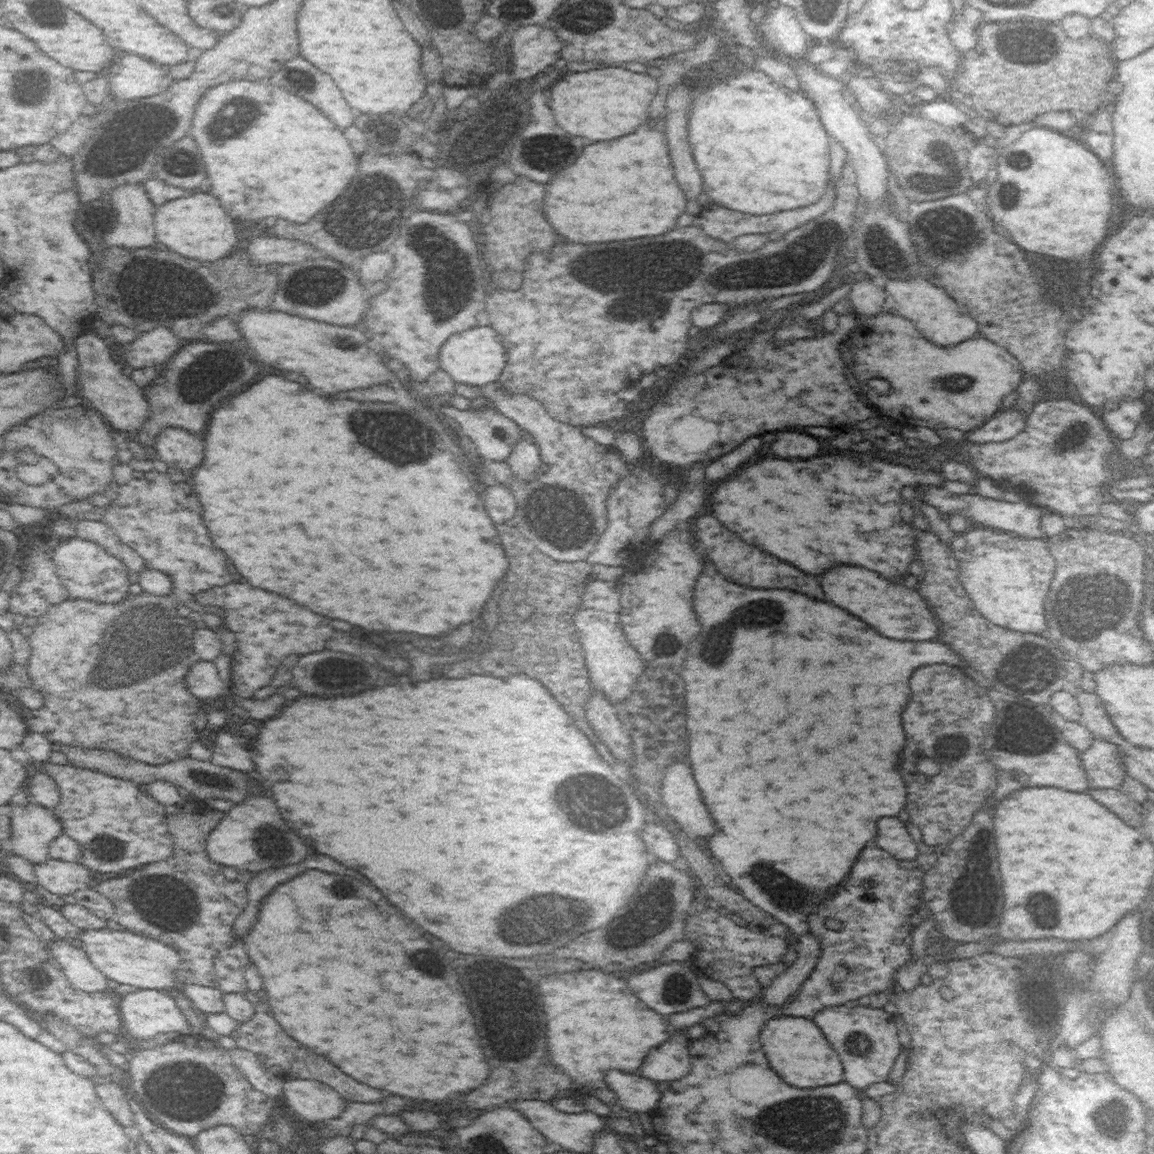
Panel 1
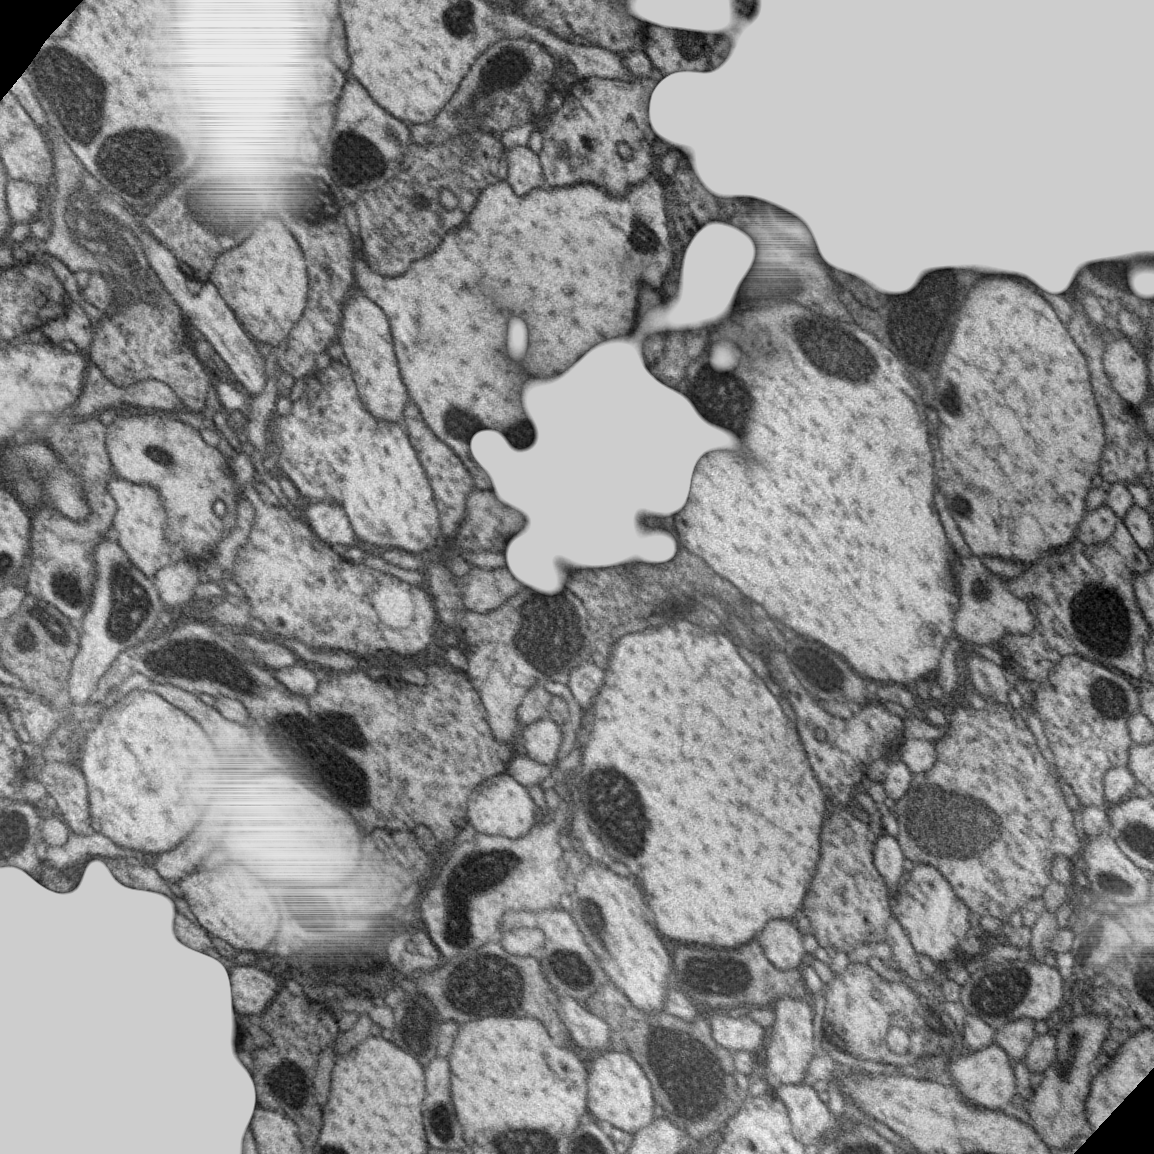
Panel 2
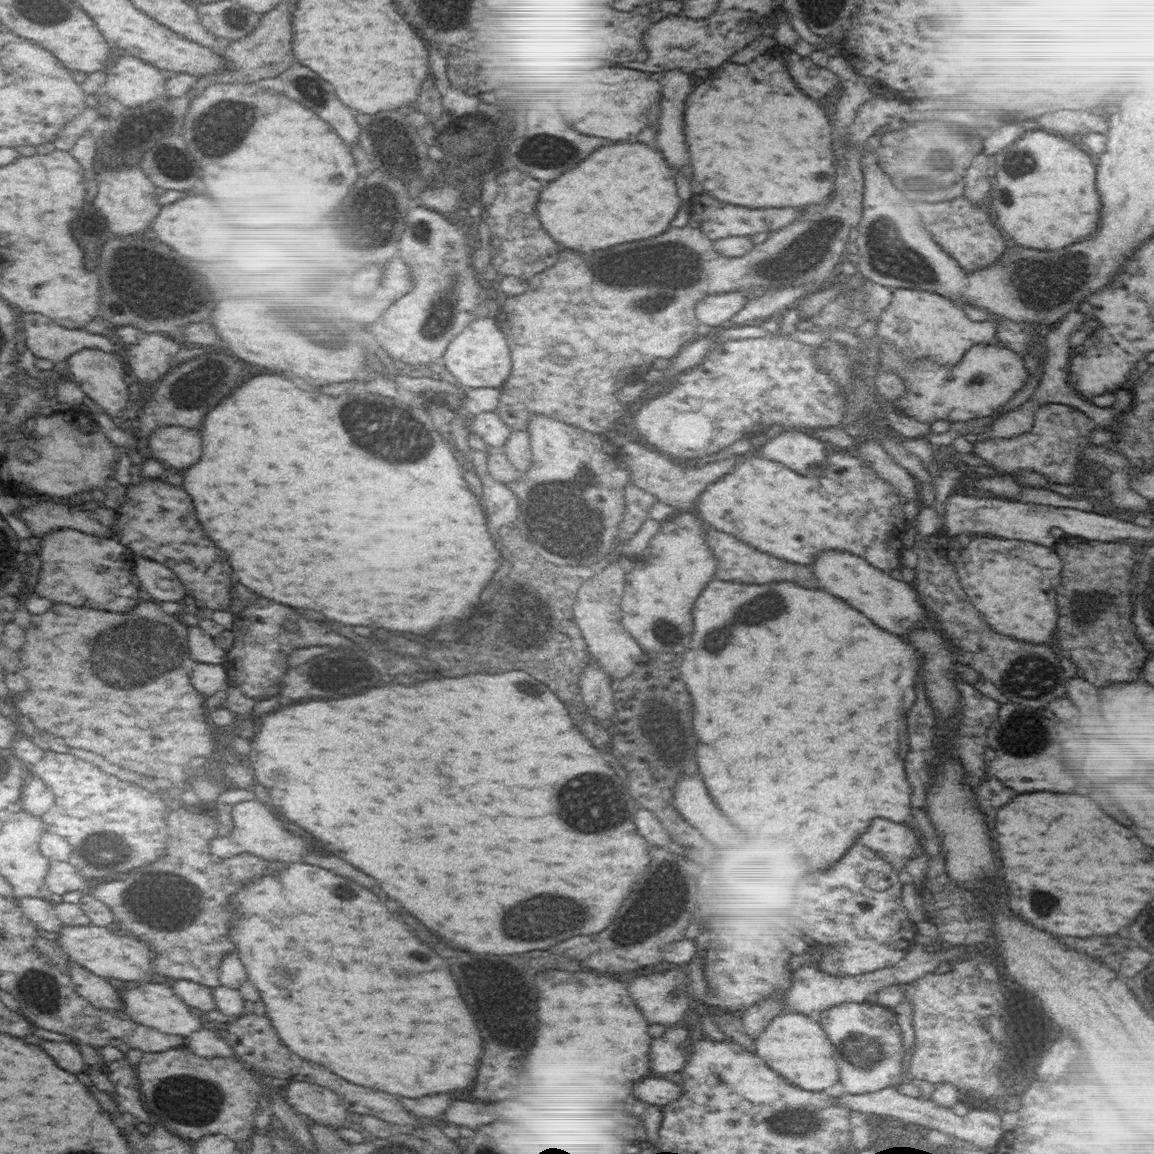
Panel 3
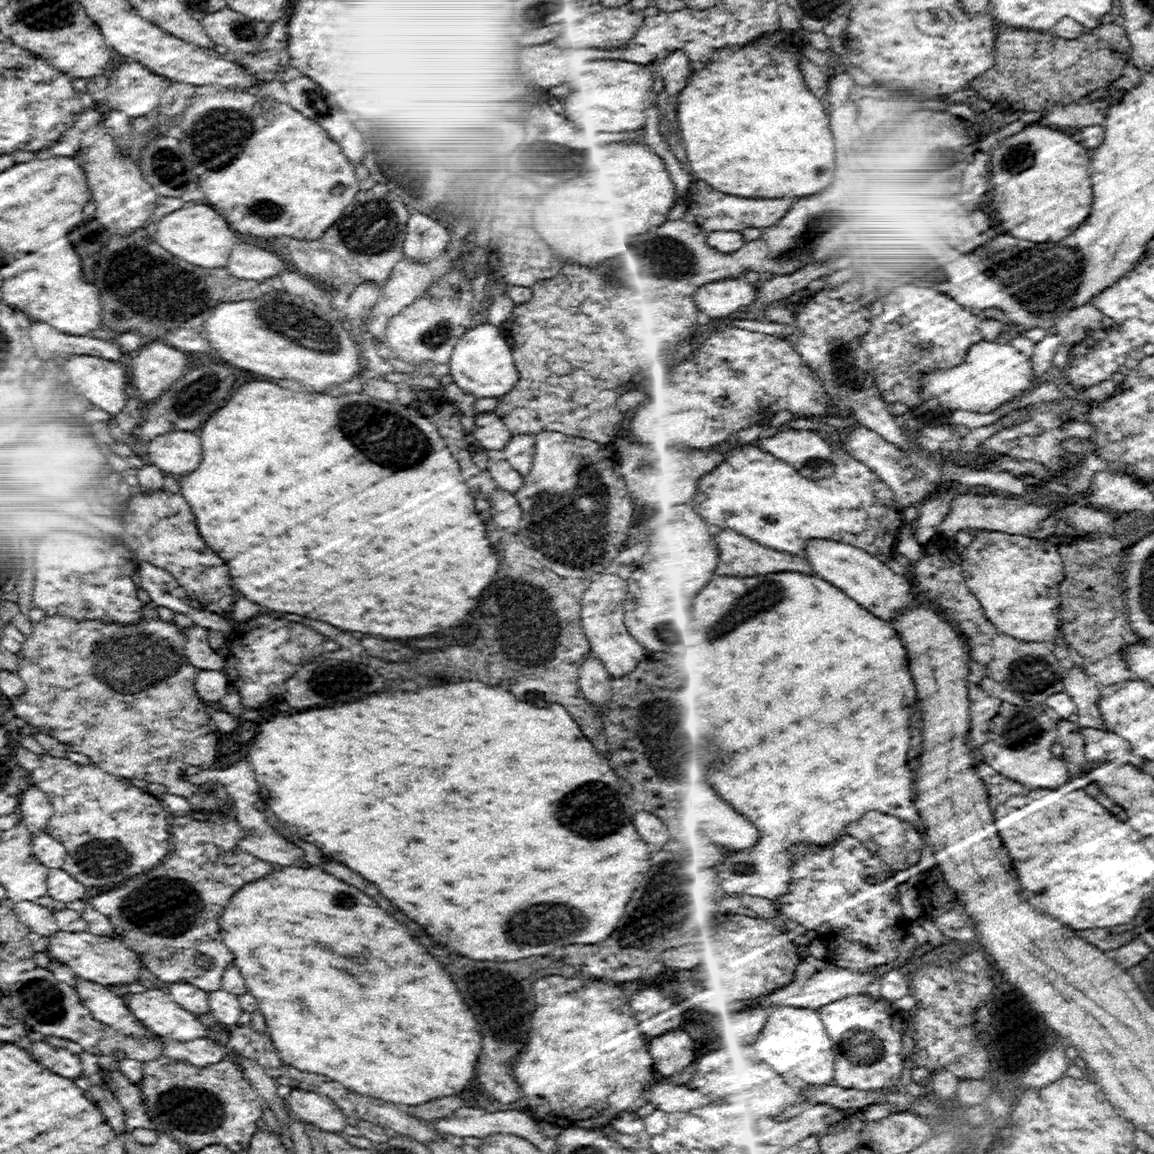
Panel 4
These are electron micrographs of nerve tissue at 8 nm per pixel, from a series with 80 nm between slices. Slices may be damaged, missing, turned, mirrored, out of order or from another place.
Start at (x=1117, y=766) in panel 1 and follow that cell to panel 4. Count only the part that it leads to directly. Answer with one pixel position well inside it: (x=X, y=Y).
(x=1102, y=746)

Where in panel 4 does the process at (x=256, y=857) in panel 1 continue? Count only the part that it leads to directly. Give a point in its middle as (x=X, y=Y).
(x=240, y=783)

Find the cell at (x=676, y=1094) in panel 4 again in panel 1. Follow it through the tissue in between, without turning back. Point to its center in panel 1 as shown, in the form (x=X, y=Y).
(x=635, y=1093)

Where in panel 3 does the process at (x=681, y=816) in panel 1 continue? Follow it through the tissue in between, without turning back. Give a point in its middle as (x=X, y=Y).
(x=691, y=798)

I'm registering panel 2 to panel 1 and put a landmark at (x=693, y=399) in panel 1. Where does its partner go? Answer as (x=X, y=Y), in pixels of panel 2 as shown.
(x=371, y=629)

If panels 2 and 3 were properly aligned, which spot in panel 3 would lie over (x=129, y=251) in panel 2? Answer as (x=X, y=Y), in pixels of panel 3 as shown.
(x=1127, y=512)

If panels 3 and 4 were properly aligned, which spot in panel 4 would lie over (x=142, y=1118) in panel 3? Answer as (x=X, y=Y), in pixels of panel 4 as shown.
(x=143, y=1125)

